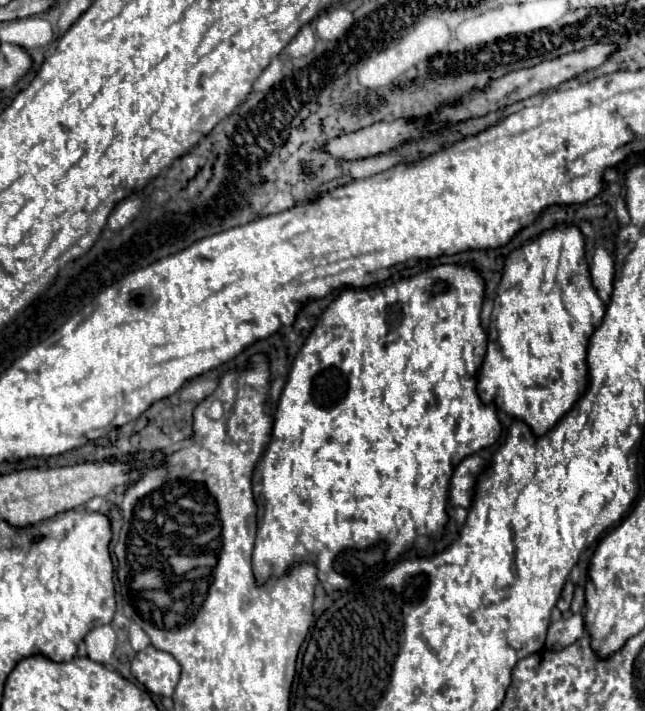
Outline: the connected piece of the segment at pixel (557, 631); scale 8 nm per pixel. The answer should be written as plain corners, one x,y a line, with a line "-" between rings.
565,614
559,622
549,626
545,648
561,650
563,646
573,644
579,636
585,634
585,620
583,614

